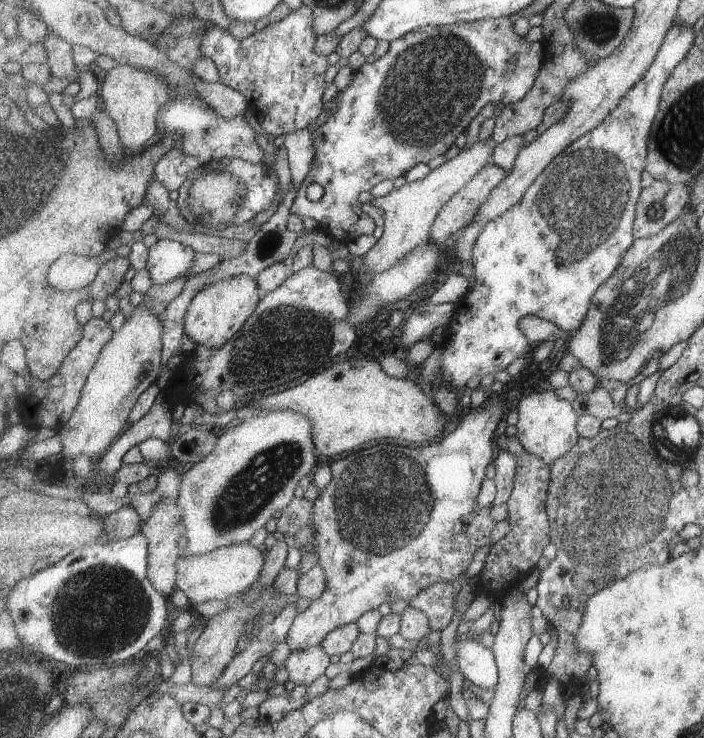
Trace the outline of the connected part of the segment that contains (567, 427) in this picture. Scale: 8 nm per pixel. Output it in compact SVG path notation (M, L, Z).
M554 390L533 392L521 399L518 404L518 422L516 435L527 452L542 458L553 466L558 458L563 457L580 441L578 431L579 413L572 402L557 396Z

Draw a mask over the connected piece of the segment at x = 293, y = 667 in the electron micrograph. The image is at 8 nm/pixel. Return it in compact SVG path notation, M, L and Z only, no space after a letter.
M322 645L311 646L305 650L291 652L284 665L289 671L289 680L296 687L305 685L310 687L317 678L321 678L331 666L331 658L323 650Z

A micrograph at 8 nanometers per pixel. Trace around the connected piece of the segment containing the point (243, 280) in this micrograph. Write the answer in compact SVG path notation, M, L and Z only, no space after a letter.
M247 275L219 280L215 284L205 286L189 305L184 322L186 336L197 345L212 349L225 346L245 326L258 309L264 295L265 292L257 280Z

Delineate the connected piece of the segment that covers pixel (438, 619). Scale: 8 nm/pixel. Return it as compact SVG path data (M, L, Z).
M440 582L423 590L409 606L427 614L433 631L445 630L456 616L455 602L458 592L450 582Z

